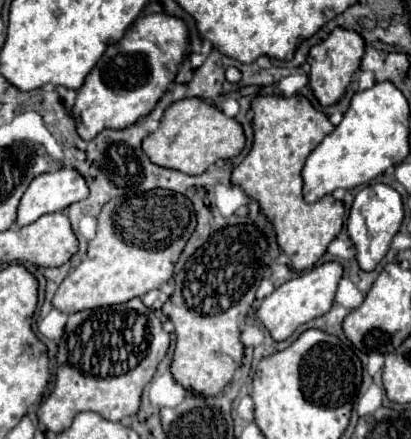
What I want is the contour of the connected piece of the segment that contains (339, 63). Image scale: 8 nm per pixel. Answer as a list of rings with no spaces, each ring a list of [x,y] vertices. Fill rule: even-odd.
[[[336,27],[322,43],[318,43],[316,47],[310,49],[310,57],[308,57],[308,61],[312,65],[310,89],[314,91],[320,105],[324,105],[324,107],[334,105],[344,95],[346,87],[352,81],[352,75],[360,69],[364,51],[366,51],[364,37],[356,31],[348,31],[348,29],[342,29],[342,27]]]

